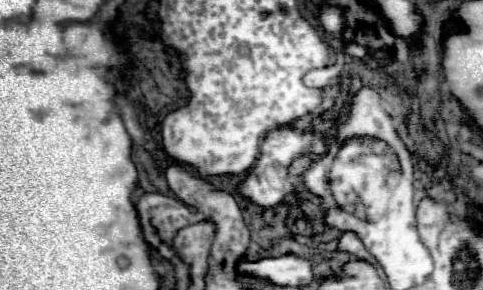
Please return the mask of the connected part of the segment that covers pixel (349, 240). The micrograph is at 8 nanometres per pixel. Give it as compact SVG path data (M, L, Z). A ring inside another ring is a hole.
M343 233L343 237L339 239L339 251L367 251L363 241L357 237L357 233Z

